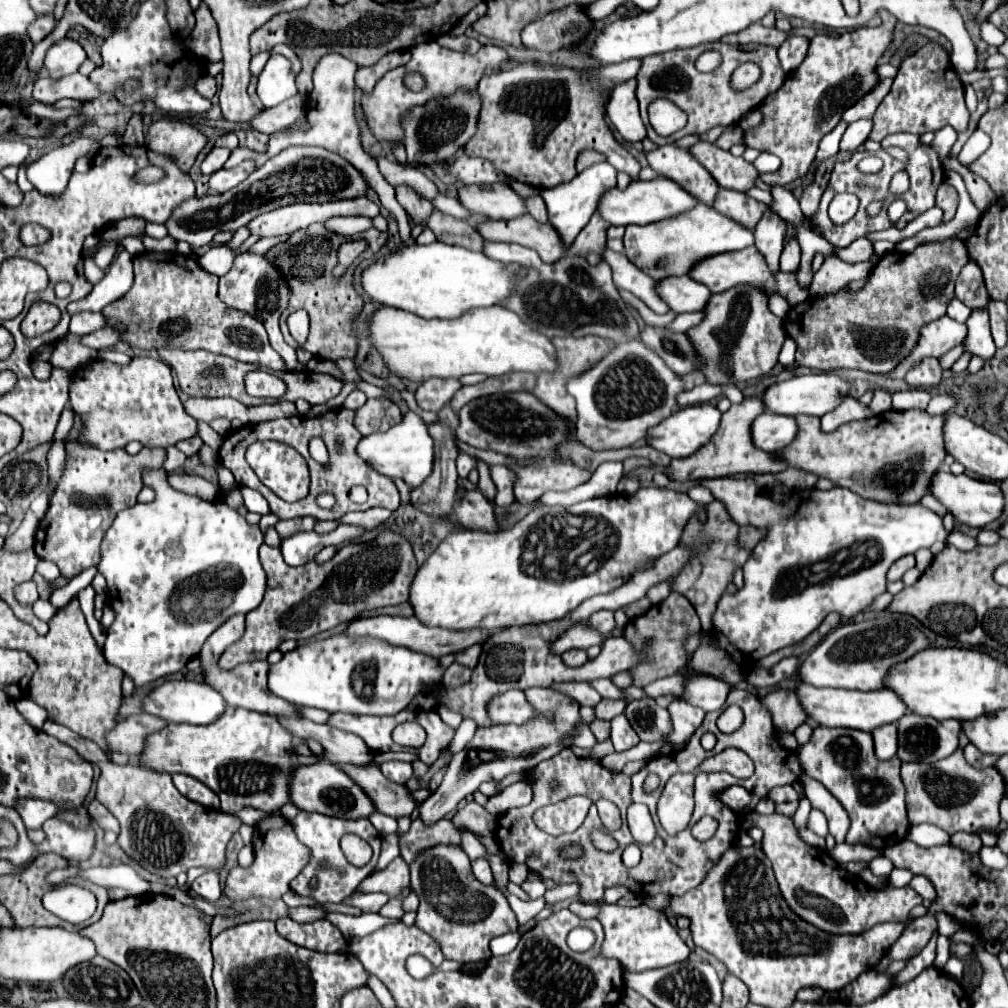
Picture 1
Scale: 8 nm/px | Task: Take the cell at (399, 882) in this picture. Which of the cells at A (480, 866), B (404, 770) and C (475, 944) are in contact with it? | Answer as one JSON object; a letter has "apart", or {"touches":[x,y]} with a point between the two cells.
{"A":"apart","B":"apart","C":{"touches":[409,876]}}

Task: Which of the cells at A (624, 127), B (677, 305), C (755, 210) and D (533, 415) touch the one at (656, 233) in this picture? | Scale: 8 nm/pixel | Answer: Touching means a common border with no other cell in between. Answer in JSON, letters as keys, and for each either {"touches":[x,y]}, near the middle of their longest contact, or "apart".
{"A":"apart","B":{"touches":[673,276]},"C":{"touches":[730,218]},"D":"apart"}

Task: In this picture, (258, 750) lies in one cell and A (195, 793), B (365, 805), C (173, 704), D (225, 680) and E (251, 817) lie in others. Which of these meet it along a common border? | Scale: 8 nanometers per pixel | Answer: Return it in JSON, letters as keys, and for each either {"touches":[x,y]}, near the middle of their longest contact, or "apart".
{"A":{"touches":[202,783]},"B":{"touches":[291,783]},"C":{"touches":[200,724]},"D":{"touches":[253,710]},"E":{"touches":[248,806]}}

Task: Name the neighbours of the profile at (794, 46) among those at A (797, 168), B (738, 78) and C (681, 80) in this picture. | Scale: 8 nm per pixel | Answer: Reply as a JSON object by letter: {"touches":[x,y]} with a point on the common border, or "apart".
{"A":{"touches":[802,60]},"B":"apart","C":{"touches":[779,62]}}

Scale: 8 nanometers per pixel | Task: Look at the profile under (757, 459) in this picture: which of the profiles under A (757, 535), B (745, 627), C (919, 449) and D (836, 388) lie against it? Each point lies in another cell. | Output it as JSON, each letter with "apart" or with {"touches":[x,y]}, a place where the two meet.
{"A":"apart","B":{"touches":[717,477]},"C":{"touches":[779,460]},"D":{"touches":[763,403]}}

